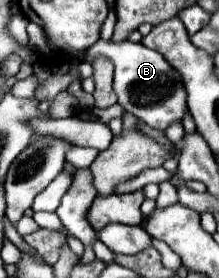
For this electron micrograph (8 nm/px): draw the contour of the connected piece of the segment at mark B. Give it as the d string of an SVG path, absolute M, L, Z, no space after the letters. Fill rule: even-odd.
M100 39L86 51L86 61L94 61L94 57L108 57L114 63L114 91L118 95L118 103L124 111L134 113L148 127L164 131L172 121L178 121L186 113L186 91L178 71L154 49L144 47L142 43L114 43Z

